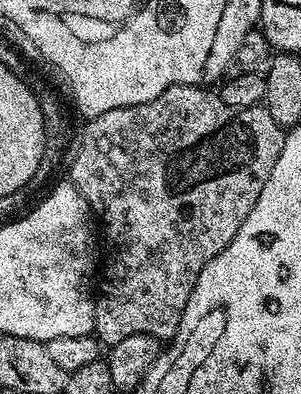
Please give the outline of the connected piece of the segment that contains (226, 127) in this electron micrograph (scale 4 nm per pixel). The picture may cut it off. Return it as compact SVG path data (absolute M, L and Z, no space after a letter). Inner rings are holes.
M174 84L164 90L156 98L143 104L108 110L104 114L87 119L82 133L78 136L79 148L74 152L74 161L70 164L69 183L80 190L95 213L102 215L102 224L106 227L106 240L114 253L110 256L110 265L106 268L106 281L97 285L94 302L94 331L103 345L124 342L132 334L148 334L158 337L159 341L169 341L178 332L184 314L184 306L188 306L188 298L192 294L198 276L220 250L236 238L240 226L244 226L244 218L252 214L252 206L256 206L256 198L260 198L260 190L264 190L264 182L268 182L268 174L272 174L272 166L276 166L276 158L282 153L284 129L275 122L272 114L264 106L256 108L233 108L222 101L221 95L205 92L202 86L192 84Z

